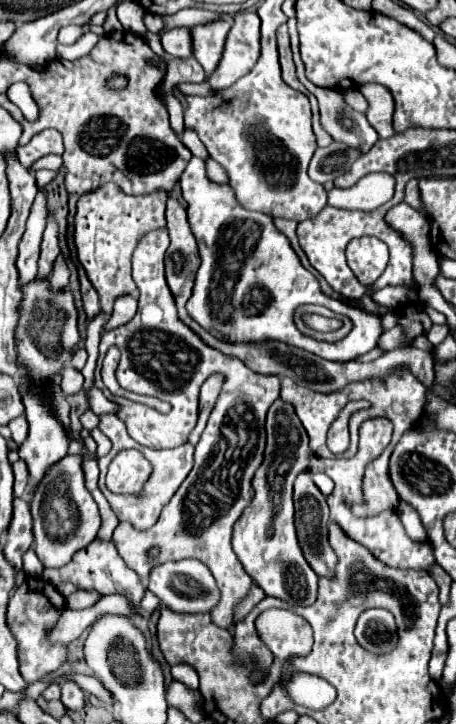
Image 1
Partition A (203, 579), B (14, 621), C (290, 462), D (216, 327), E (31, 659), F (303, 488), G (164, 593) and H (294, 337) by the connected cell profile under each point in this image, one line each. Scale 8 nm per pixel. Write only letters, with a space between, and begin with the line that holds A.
A G
B E
C
D H
F

